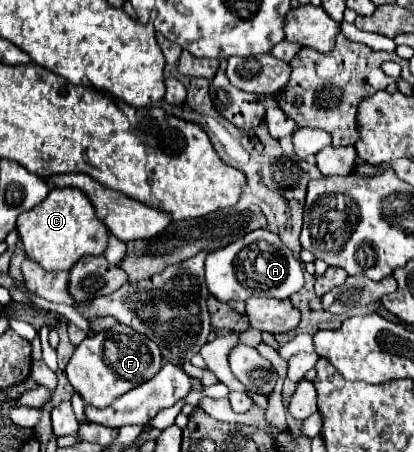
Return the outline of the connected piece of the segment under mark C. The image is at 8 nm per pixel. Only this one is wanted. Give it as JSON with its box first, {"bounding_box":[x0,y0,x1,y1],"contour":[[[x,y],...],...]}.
{"bounding_box":[16,187,108,271],"contour":[[[72,187],[52,189],[38,207],[18,217],[16,229],[28,259],[36,261],[46,271],[70,271],[80,257],[102,255],[108,245],[106,225],[102,225],[102,221],[94,215],[90,199]]]}

